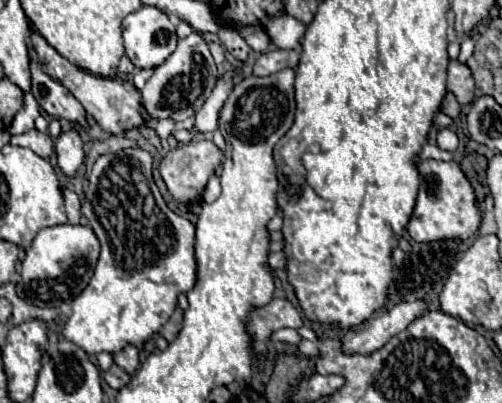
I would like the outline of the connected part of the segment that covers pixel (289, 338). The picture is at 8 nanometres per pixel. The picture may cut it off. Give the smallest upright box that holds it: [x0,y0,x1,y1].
[271,329,301,345]

